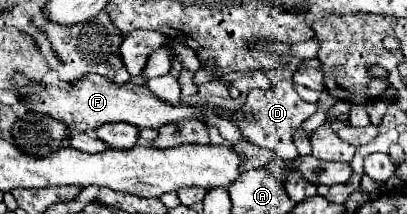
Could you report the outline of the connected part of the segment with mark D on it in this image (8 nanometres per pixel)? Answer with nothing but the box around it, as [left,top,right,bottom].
[234,80,316,160]

